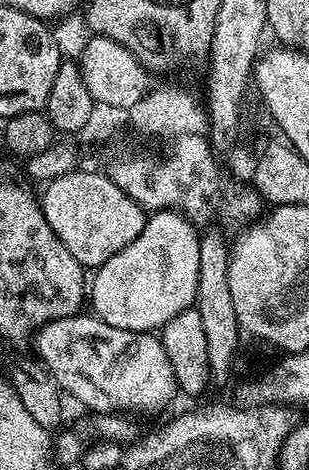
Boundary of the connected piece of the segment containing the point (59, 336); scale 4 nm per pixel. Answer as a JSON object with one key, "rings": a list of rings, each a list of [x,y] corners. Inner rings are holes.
{"rings":[[[79,313],[45,323],[33,336],[33,343],[37,358],[59,388],[69,398],[71,395],[83,403],[87,412],[103,415],[113,411],[162,411],[179,394],[162,340],[149,331],[116,329],[93,313]]]}

